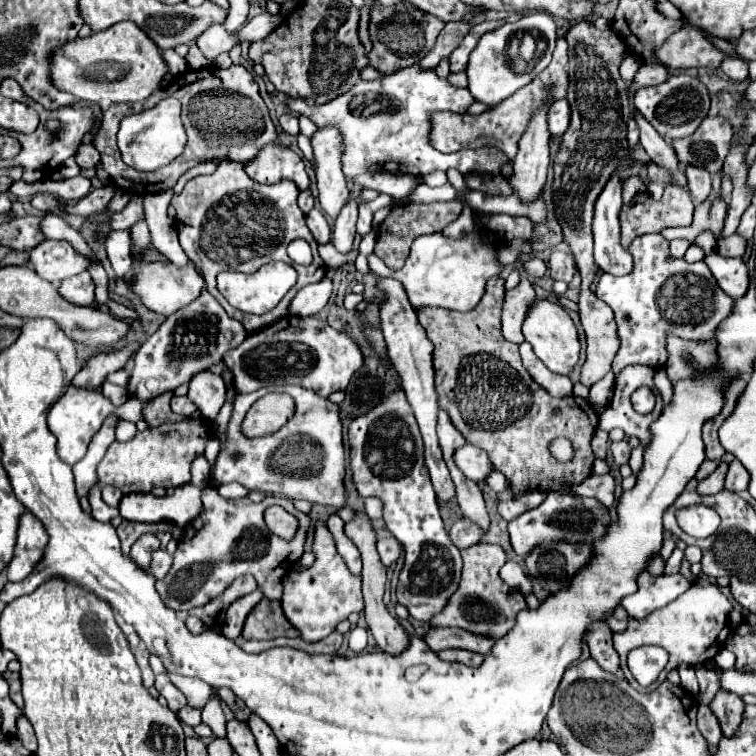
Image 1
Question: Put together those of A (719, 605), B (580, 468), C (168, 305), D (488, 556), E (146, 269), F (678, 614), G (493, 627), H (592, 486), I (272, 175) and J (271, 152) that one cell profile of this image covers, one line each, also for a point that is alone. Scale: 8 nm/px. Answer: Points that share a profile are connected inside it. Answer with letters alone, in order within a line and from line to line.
A F
B
C E
D G
H
I J

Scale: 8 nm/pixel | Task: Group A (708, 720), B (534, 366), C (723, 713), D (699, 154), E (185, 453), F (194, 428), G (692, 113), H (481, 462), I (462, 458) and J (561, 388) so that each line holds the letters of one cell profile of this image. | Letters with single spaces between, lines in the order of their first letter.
A
B J
C
D
E F
G
H I

